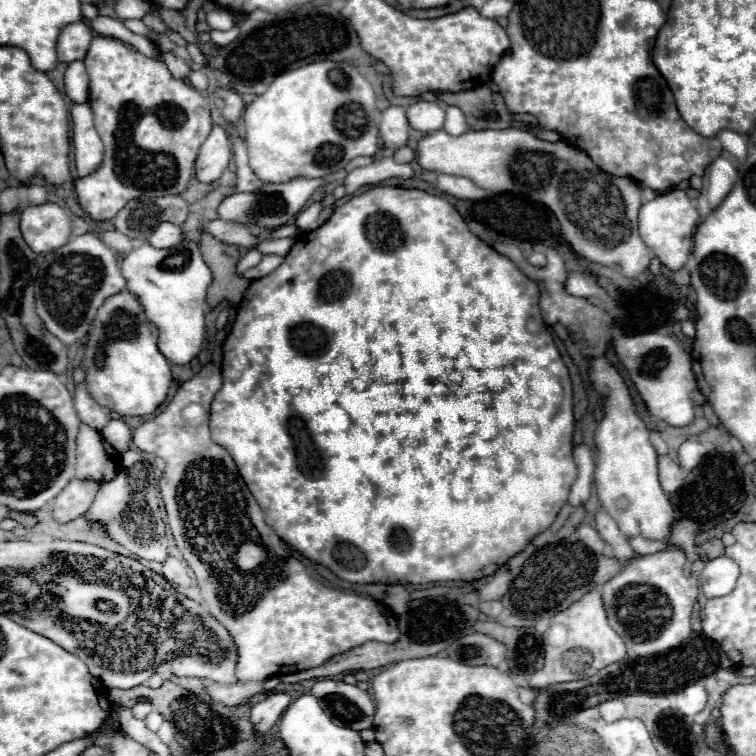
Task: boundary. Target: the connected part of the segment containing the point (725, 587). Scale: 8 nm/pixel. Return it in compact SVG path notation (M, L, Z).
M720 556L720 558L708 560L706 568L700 574L702 592L706 594L706 598L726 596L734 590L738 576L740 576L740 568L732 558Z

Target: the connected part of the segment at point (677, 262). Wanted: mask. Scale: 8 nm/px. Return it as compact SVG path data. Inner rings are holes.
M678 188L658 194L654 200L646 202L640 208L640 236L644 244L652 250L652 254L660 258L660 262L668 270L680 270L686 264L688 254L692 250L692 236L696 230L696 222L698 222L696 206L686 196L686 192Z

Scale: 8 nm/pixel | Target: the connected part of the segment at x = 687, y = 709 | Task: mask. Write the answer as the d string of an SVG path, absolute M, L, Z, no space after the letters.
M690 684L678 692L678 710L682 716L694 716L702 712L706 702L708 702L708 694L700 684Z

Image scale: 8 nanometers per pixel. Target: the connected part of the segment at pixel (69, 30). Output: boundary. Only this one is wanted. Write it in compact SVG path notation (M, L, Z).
M74 22L68 24L60 36L58 36L58 62L74 62L74 60L84 60L88 48L92 42L92 30L86 22Z

